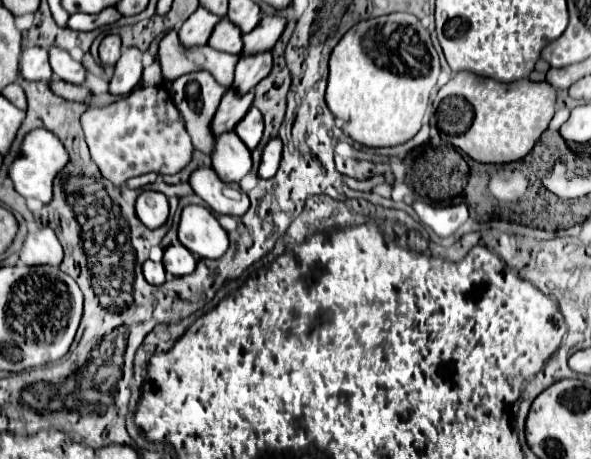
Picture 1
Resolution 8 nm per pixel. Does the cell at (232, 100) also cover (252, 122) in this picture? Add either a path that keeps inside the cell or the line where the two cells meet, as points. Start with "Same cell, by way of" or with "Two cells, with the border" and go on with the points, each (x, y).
Two cells, with the border (234, 131), (235, 125), (245, 117), (247, 111), (253, 105)

